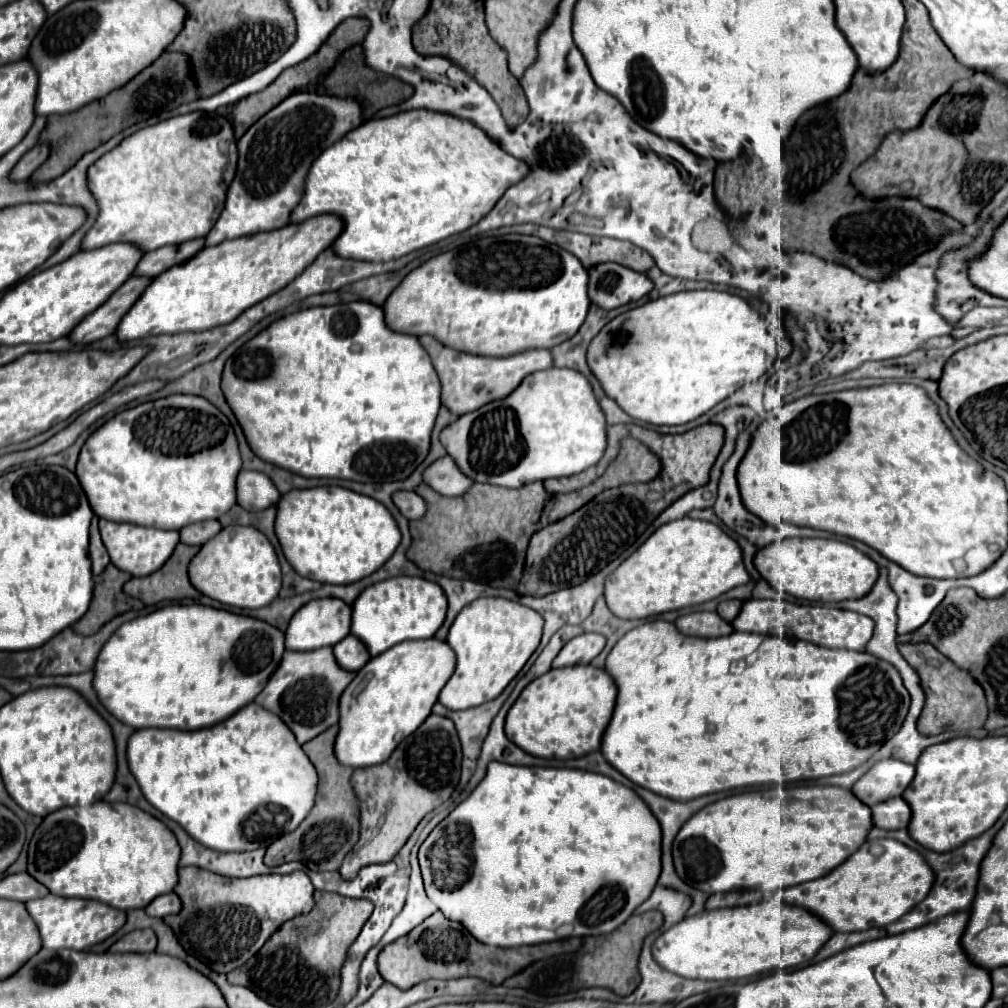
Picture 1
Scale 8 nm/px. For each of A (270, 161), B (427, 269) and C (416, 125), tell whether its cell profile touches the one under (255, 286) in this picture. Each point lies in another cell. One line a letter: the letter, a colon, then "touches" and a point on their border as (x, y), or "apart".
A: touches (244, 236)
B: apart
C: touches (320, 216)

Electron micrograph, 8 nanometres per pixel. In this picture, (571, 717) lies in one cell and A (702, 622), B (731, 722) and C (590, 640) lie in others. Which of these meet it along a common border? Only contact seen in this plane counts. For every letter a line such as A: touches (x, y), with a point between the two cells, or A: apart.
A: apart
B: touches (614, 705)
C: touches (571, 664)

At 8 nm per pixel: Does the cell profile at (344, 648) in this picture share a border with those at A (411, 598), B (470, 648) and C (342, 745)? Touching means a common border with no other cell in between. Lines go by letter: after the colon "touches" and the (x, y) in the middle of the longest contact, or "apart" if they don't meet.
A: touches (362, 643)
B: apart
C: touches (364, 665)

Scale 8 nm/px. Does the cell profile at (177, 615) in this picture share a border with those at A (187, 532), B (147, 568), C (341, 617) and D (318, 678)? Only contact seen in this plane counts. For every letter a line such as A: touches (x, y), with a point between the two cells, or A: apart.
A: apart
B: apart
C: touches (284, 641)
D: touches (270, 677)

